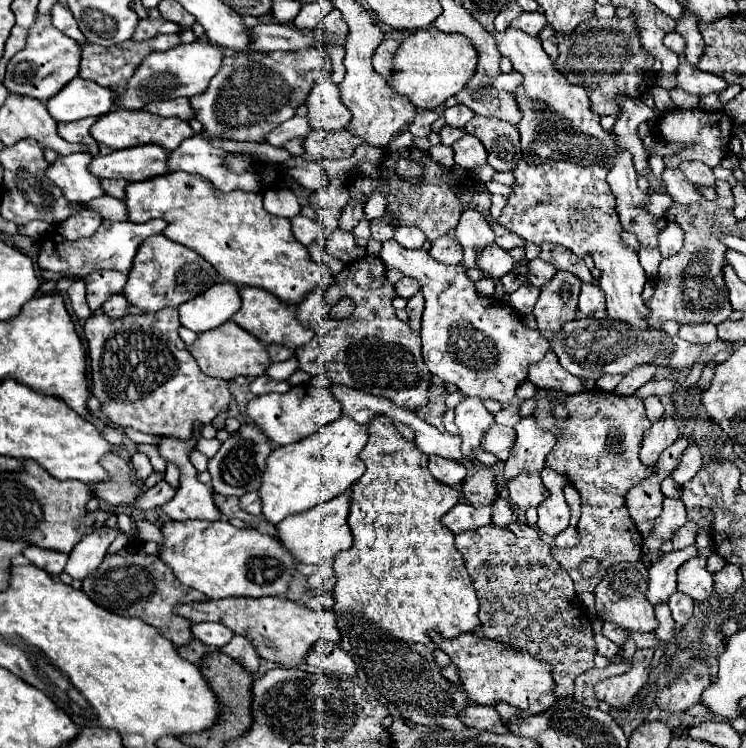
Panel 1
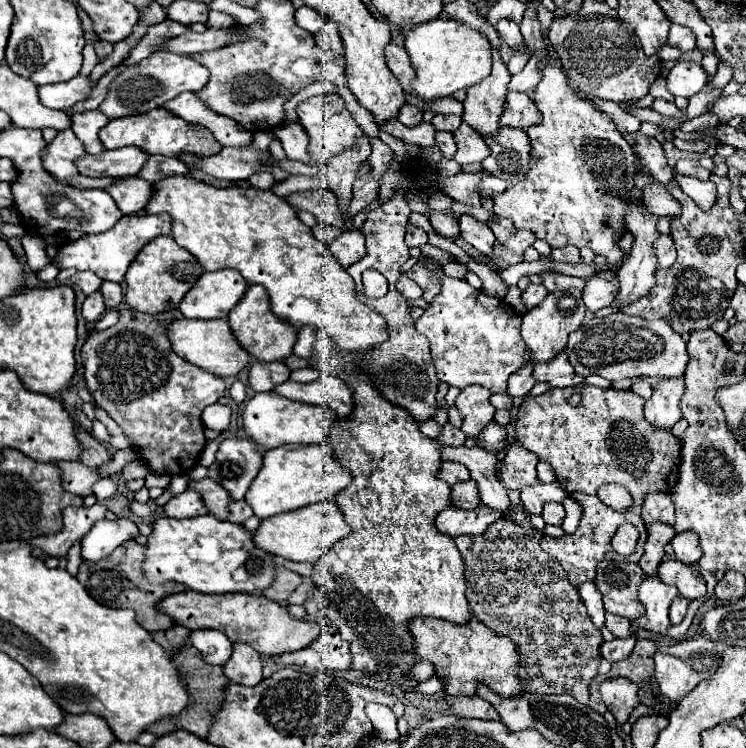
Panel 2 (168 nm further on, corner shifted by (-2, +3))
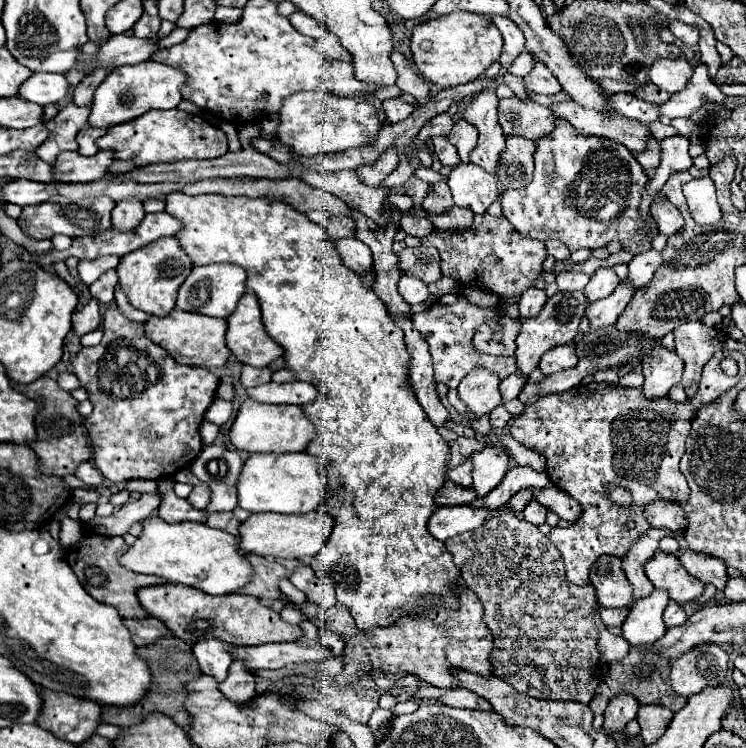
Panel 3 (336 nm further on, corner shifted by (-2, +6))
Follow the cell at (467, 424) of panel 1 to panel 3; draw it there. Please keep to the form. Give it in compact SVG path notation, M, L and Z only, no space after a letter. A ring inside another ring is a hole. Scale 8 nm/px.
M472 370L460 386L458 386L458 398L470 408L474 416L490 414L496 406L502 404L502 396L498 390L500 378L496 378L488 370Z

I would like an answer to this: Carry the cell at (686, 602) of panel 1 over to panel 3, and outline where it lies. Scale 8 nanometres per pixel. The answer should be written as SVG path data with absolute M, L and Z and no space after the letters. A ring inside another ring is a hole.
M670 602L668 608L664 610L664 624L666 624L668 628L672 628L672 626L680 626L680 624L684 624L684 622L686 622L686 612L684 612L682 604Z

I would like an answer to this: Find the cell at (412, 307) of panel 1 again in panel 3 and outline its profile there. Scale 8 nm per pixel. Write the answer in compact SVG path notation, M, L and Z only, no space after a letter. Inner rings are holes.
M422 244L416 248L404 248L398 258L406 276L420 278L424 284L432 284L442 278L440 254L436 248L426 248Z

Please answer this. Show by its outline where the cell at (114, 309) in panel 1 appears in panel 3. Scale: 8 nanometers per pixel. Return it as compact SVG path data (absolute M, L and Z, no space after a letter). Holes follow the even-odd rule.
M108 270L104 272L92 286L90 292L94 298L98 298L102 304L110 304L114 300L114 286L118 284L118 276L116 270Z

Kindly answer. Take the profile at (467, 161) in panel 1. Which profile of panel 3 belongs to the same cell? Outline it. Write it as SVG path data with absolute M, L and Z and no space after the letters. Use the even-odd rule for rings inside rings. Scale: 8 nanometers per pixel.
M458 120L454 124L452 134L448 136L448 140L456 146L462 164L468 164L470 162L470 152L476 148L476 142L478 142L478 130L472 124L468 124L466 120Z

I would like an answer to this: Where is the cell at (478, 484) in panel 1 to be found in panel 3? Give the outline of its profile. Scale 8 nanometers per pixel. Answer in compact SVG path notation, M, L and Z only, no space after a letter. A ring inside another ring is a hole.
M444 482L444 486L440 488L440 492L436 492L434 496L438 506L446 506L446 504L472 504L476 500L476 494L472 488L464 488L458 486L454 482Z

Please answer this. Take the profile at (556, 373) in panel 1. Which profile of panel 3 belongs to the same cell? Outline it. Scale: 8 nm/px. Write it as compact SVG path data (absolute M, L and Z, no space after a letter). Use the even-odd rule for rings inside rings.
M564 344L564 346L556 346L552 350L548 350L548 354L544 354L544 358L540 360L540 370L550 376L554 372L562 372L576 366L576 352L572 346Z

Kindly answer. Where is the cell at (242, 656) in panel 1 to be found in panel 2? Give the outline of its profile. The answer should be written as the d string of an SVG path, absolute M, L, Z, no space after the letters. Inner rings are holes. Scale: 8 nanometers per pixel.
M236 643L230 661L224 665L230 683L254 687L262 681L262 657L246 643Z

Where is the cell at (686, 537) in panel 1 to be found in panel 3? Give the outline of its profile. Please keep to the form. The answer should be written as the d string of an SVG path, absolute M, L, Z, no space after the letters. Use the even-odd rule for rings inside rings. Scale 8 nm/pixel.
M680 550L678 560L692 576L700 578L704 584L714 584L718 590L724 590L728 574L720 558L714 558L702 552L694 552L694 550Z

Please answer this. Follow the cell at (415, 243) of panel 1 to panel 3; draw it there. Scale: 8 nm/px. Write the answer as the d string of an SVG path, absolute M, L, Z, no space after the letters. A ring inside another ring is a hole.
M410 214L402 216L400 228L408 236L416 236L416 238L424 238L424 236L428 236L434 230L434 226L432 226L432 222L428 218L418 218L418 216L410 216Z

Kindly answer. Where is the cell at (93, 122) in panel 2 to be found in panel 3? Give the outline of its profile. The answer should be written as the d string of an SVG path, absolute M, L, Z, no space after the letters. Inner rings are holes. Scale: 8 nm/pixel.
M86 124L80 132L78 132L78 136L76 136L76 142L78 142L78 152L82 154L82 156L94 156L96 152L98 152L98 148L96 148L96 140L100 138L100 136L104 136L108 130L106 128L94 128L94 126L90 126L90 124Z

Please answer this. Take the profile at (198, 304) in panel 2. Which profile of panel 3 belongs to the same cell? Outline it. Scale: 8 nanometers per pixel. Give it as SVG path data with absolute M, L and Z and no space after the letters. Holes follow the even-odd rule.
M208 264L208 266L194 266L186 282L180 286L178 302L176 306L184 312L196 312L204 316L216 316L216 318L228 318L240 296L246 292L246 270L242 270L236 264Z

